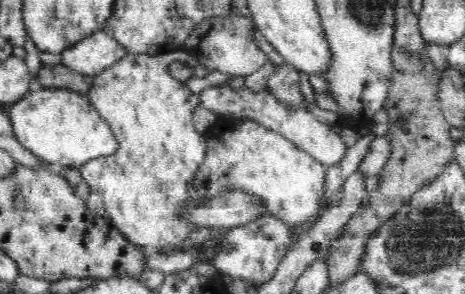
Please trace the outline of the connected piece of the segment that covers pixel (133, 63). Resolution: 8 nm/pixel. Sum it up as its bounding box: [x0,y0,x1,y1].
[80,50,206,252]

